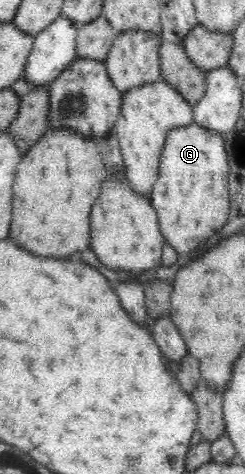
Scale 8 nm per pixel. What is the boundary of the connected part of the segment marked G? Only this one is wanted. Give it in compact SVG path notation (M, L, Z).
M195 122L174 127L167 132L160 157L157 181L150 195L157 212L163 237L179 251L187 253L209 239L229 217L229 189L225 187L229 175L224 134L202 128Z

